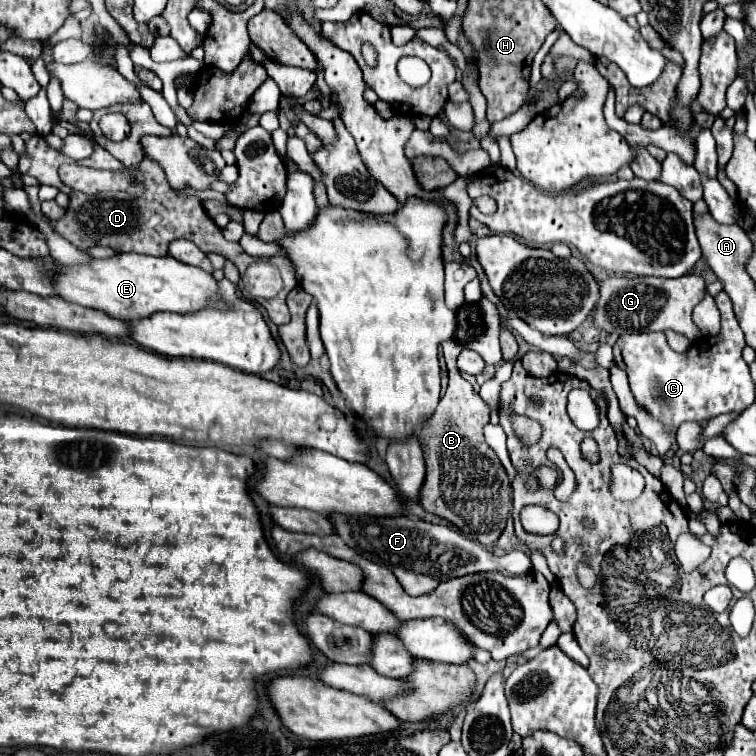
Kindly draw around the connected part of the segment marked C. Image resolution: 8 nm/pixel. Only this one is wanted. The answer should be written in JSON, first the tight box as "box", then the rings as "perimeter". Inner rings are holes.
{"box":[613,291,754,433],"perimeter":[[[720,291],[714,299],[722,315],[720,333],[694,341],[684,353],[672,351],[664,333],[626,333],[613,346],[614,363],[628,373],[636,403],[670,433],[676,433],[684,421],[708,421],[722,413],[744,411],[754,403],[754,383],[742,359],[744,335],[734,317],[730,297]]]}

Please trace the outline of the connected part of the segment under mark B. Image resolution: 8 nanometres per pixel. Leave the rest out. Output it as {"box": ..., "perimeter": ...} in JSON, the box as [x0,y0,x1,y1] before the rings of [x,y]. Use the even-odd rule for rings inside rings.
{"box":[420,303,510,545],"perimeter":[[[464,303],[456,311],[456,317],[456,337],[442,343],[450,383],[434,415],[430,415],[430,421],[426,419],[420,431],[420,443],[426,459],[426,479],[420,489],[420,503],[426,511],[452,521],[464,535],[476,535],[470,539],[478,539],[486,545],[490,539],[498,539],[502,535],[510,517],[510,479],[498,455],[484,441],[482,429],[488,425],[490,409],[456,367],[456,357],[464,349],[466,341],[486,331],[484,319],[480,309],[470,303]]]}

